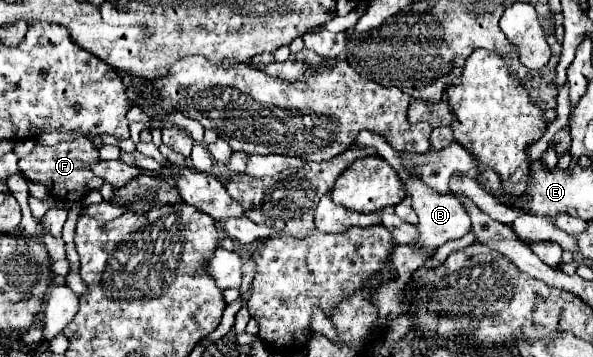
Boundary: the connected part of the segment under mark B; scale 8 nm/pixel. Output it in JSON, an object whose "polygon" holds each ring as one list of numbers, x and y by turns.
{"polygon":[[416,178,404,180,404,190,412,196,412,208,418,214,416,228,420,232,420,240,414,244,414,248,438,248,438,246,446,244,448,240,456,240,456,238,462,238,464,234,468,234,470,218,454,194,438,194,438,192,430,190,422,180,416,180]]}

